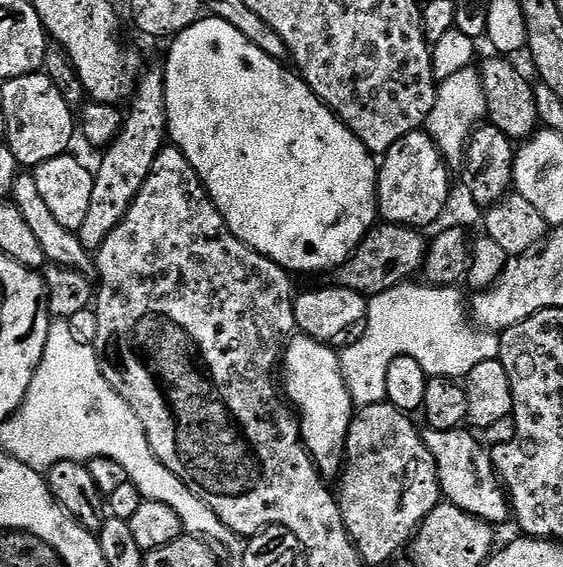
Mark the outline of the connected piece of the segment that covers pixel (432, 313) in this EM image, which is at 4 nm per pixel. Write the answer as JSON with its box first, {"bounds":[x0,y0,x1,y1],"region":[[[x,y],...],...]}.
{"bounds":[340,284,500,407],"region":[[[402,284],[382,294],[372,295],[368,299],[369,313],[363,326],[365,335],[355,339],[345,351],[343,349],[340,351],[343,380],[358,407],[386,401],[387,368],[391,368],[391,360],[399,356],[408,354],[423,356],[425,372],[430,378],[445,377],[463,380],[471,372],[471,368],[483,364],[483,360],[491,360],[500,355],[500,337],[496,333],[474,325],[470,311],[467,309],[466,299],[465,302],[461,299],[460,289],[452,286],[413,285]]]}

